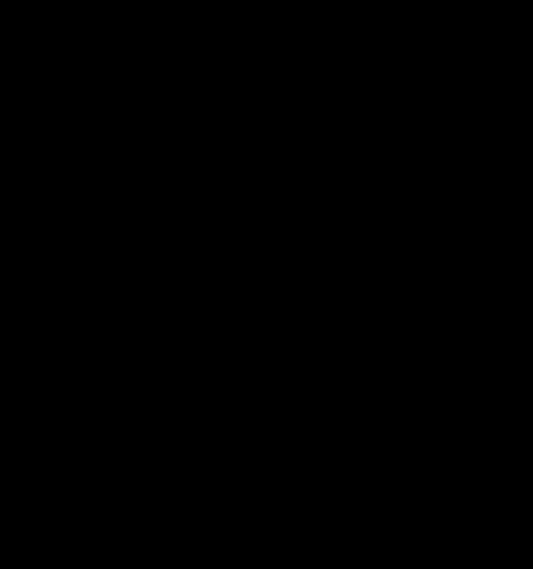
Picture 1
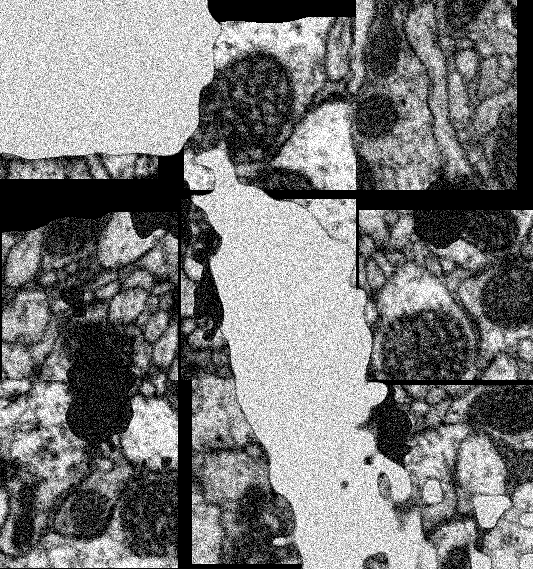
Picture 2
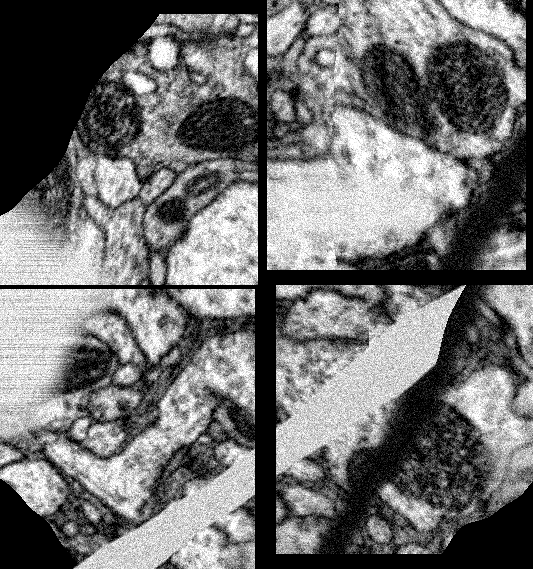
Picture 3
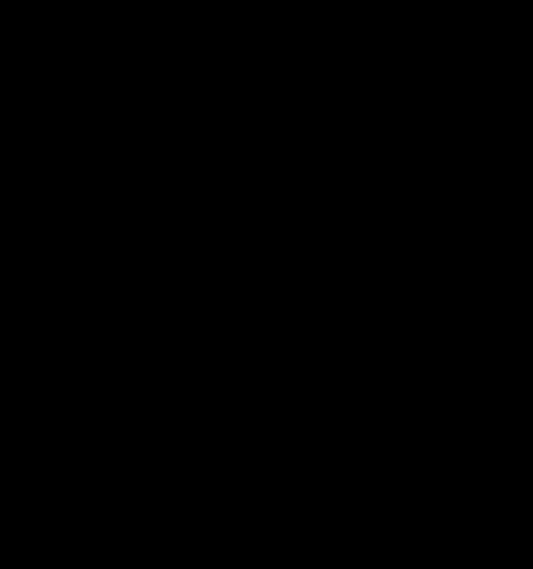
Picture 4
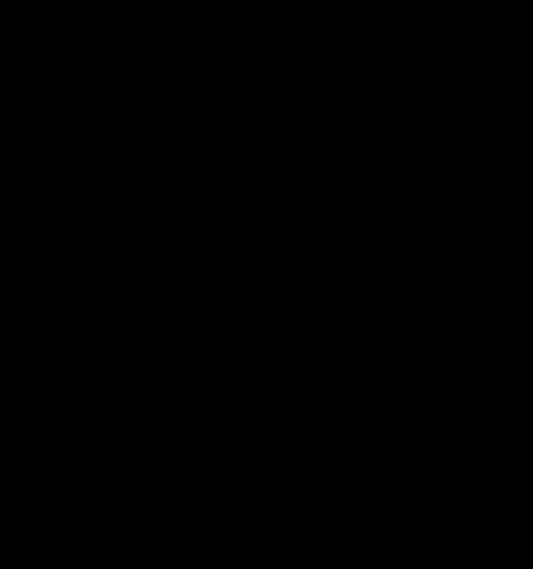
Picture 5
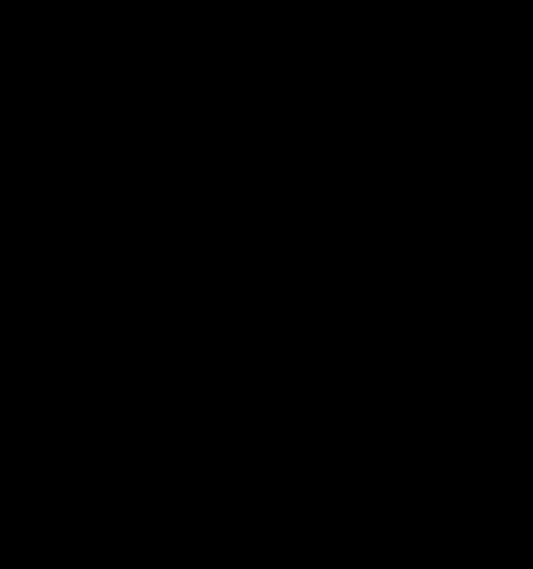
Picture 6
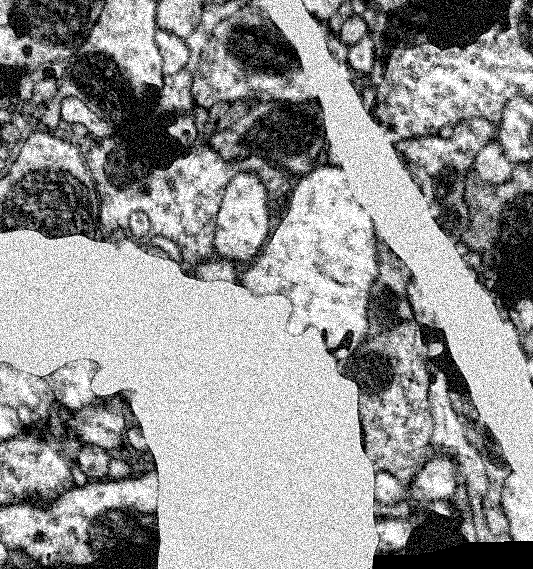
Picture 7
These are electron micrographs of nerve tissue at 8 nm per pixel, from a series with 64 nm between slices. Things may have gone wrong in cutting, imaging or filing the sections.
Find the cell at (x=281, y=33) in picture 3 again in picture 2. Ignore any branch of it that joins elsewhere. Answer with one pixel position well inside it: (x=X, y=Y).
(x=466, y=62)

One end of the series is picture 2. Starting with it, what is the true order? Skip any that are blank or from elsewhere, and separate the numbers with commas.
2, 7, 3

